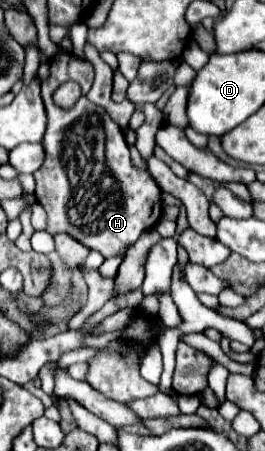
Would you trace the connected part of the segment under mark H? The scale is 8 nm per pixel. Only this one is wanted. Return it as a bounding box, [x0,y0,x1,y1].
[34,51,162,259]

